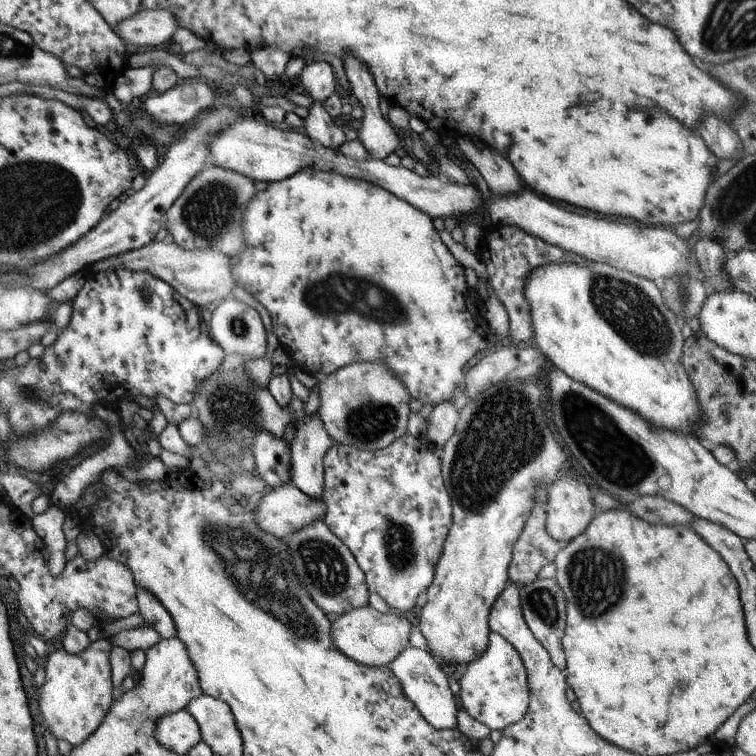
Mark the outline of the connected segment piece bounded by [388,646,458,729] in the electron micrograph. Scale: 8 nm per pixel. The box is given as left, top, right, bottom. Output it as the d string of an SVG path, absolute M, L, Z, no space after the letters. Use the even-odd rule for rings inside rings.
M405 647L389 664L390 671L400 682L403 694L414 705L419 714L429 726L436 729L456 728L455 714L457 714L456 698L451 695L447 685L447 669L435 661L433 656L425 650L415 647Z

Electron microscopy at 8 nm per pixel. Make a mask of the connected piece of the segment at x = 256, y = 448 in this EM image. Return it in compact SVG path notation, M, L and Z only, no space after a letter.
M259 429L252 437L250 450L253 456L254 471L264 484L271 487L291 484L290 444L283 437L277 438L265 429Z

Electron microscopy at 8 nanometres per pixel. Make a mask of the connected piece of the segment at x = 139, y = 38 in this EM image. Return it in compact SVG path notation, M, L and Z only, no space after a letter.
M164 10L137 11L133 16L119 21L114 26L114 33L123 41L133 46L159 46L177 30L172 14Z

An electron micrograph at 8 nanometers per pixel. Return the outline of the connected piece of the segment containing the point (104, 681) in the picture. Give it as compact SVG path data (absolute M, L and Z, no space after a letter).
M97 639L77 654L69 654L64 649L55 650L45 657L44 684L39 689L38 709L51 734L55 738L69 742L71 746L81 744L98 726L111 704L112 682L108 654L111 642Z

